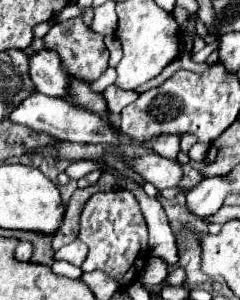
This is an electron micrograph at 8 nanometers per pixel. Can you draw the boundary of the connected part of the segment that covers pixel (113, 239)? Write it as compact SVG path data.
M117 189L117 191L109 191L109 193L95 193L89 197L87 205L83 207L81 213L81 231L79 231L79 239L89 247L89 255L85 259L85 263L81 265L83 271L105 271L107 275L111 275L113 279L121 281L123 275L131 269L137 267L137 263L141 263L147 255L147 223L143 219L143 213L139 209L139 203L135 199L135 195L127 189Z

